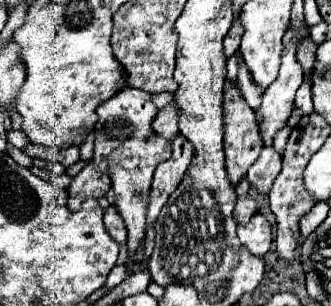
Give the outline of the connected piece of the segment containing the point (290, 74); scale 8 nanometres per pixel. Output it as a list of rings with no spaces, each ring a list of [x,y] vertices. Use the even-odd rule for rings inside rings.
[[[305,23],[303,29],[295,31],[291,25],[283,37],[283,63],[281,63],[281,69],[279,69],[279,75],[277,79],[265,89],[263,93],[263,99],[261,99],[261,107],[259,107],[259,115],[263,117],[263,121],[259,123],[259,129],[261,129],[261,137],[263,137],[263,143],[265,147],[267,145],[273,145],[273,135],[277,133],[279,127],[285,127],[291,111],[293,111],[293,101],[295,101],[295,93],[299,89],[299,85],[303,83],[303,67],[299,65],[297,61],[297,47],[301,43],[301,39],[309,37],[309,25]]]

